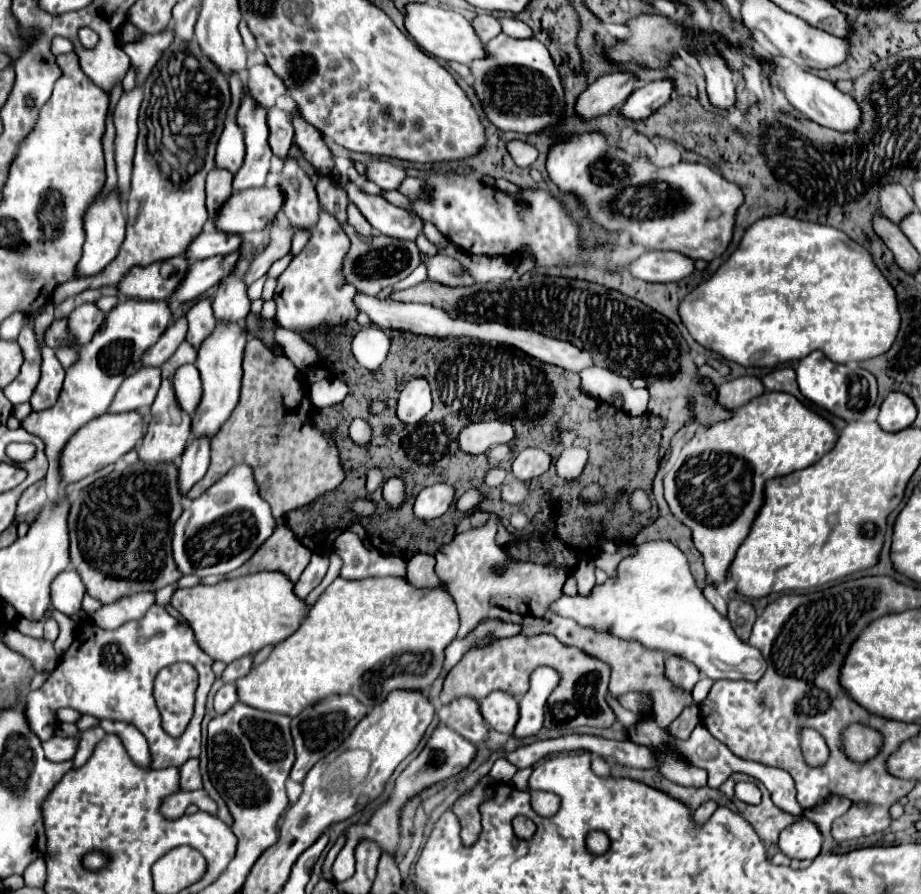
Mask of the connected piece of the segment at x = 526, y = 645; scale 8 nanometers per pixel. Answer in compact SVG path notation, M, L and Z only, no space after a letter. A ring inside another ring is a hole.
M514 635L508 639L498 639L488 643L482 649L474 649L448 673L444 681L444 689L440 693L440 703L446 705L452 697L460 697L460 693L468 693L474 697L476 693L486 693L486 689L504 689L514 693L516 697L524 695L530 687L530 673L536 665L552 665L560 669L560 685L552 693L546 705L546 721L544 727L548 729L576 729L582 725L592 727L610 727L616 723L616 715L606 703L608 681L610 681L610 665L592 657L576 647L568 647L560 643L552 635ZM482 665L482 673L480 673Z

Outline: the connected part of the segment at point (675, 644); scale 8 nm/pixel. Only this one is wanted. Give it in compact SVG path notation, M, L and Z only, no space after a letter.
M648 541L638 545L636 555L620 561L616 579L596 585L592 597L562 595L550 603L550 609L580 625L608 629L618 637L636 639L646 647L682 655L698 665L710 679L758 681L766 669L766 661L758 649L740 641L728 619L712 609L698 589L684 553L668 541Z

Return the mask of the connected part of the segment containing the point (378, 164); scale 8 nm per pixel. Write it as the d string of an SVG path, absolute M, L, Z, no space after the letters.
M370 161L366 165L368 169L368 177L370 181L374 181L376 185L380 185L386 191L396 191L400 187L400 183L406 179L406 171L390 161Z

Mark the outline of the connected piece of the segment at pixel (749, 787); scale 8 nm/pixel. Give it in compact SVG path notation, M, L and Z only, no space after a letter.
M742 781L736 785L736 799L750 803L750 805L758 805L762 799L762 793L754 783L750 781Z

